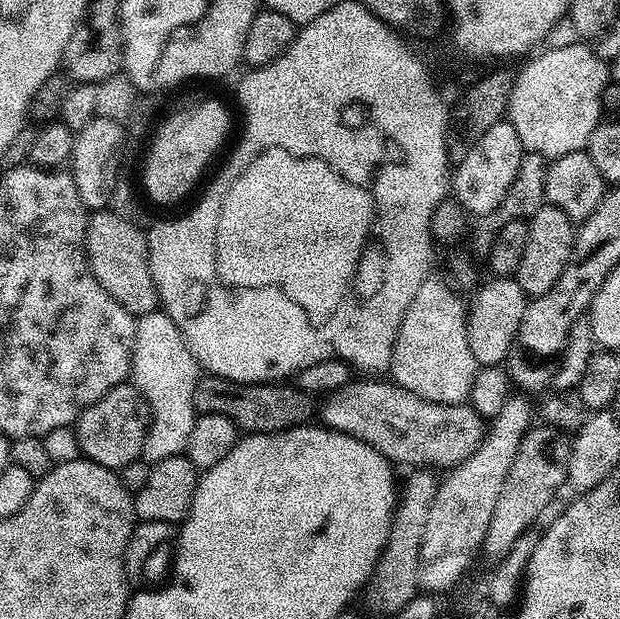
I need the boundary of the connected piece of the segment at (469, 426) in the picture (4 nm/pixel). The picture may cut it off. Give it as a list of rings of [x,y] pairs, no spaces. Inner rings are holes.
[[[374,378],[365,379],[366,382],[357,382],[357,380],[352,380],[349,384],[345,385],[341,389],[331,393],[325,400],[327,400],[322,408],[320,408],[320,418],[322,414],[321,421],[323,425],[328,426],[331,430],[336,430],[344,432],[346,435],[352,436],[354,439],[360,440],[362,443],[368,444],[372,448],[376,448],[384,457],[389,459],[392,464],[400,466],[400,464],[406,464],[408,468],[435,468],[434,466],[440,468],[440,470],[447,470],[453,466],[458,466],[464,460],[468,458],[479,447],[482,443],[482,437],[485,434],[485,421],[484,419],[476,413],[476,411],[469,406],[469,403],[458,404],[458,405],[442,405],[417,396],[414,392],[409,392],[408,390],[400,387],[398,384],[390,380],[384,380],[384,382],[378,382],[382,380],[377,380]]]

